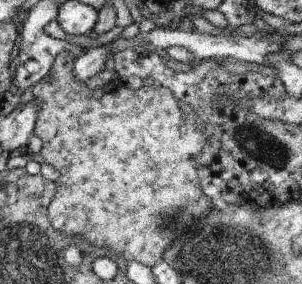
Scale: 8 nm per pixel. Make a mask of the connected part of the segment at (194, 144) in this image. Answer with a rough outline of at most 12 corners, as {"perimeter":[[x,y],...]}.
{"perimeter":[[59,51],[36,159],[68,240],[151,268],[209,213],[195,113]]}

